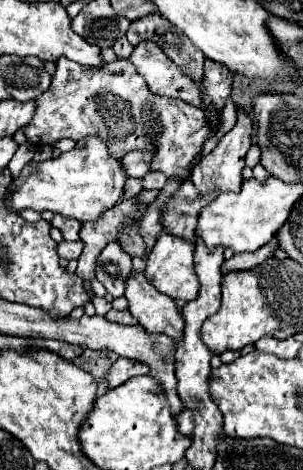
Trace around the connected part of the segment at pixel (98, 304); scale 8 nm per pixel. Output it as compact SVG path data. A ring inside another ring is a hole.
M85 283L85 289L89 289L89 293L91 293L91 299L93 299L93 305L95 305L97 313L99 313L99 315L105 315L105 313L111 309L111 303L109 303L105 297L97 297L97 295L91 291L91 285L89 285L89 283Z

